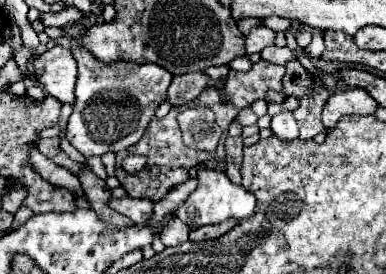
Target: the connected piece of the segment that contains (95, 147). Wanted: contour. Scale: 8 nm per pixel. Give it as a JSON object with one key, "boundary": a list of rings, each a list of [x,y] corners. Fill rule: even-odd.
{"boundary":[[[64,34],[54,38],[54,44],[68,48],[78,62],[76,102],[68,122],[66,138],[86,158],[102,156],[106,152],[128,150],[138,144],[156,108],[166,100],[172,74],[158,64],[136,62],[100,62],[78,40]]]}

